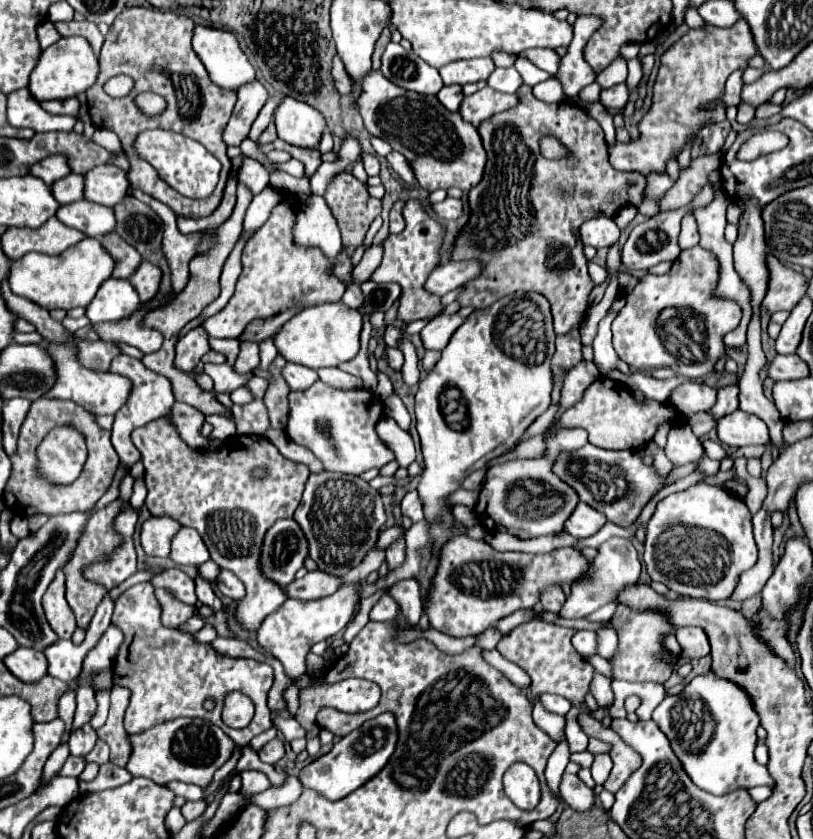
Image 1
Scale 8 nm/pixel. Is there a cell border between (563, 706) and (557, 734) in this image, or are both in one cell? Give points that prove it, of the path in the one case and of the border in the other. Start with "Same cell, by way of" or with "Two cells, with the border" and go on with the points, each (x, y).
Two cells, with the border (539, 699), (540, 703), (543, 705), (543, 708), (545, 708), (545, 710), (558, 714), (559, 716), (565, 717)

